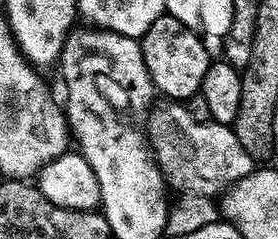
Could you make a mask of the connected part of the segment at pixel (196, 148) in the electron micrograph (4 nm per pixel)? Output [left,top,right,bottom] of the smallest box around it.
[146,102,256,198]

